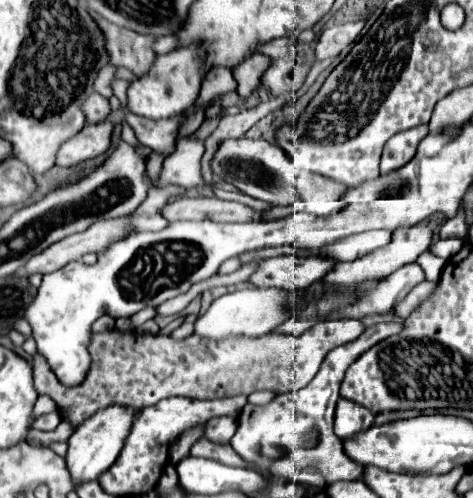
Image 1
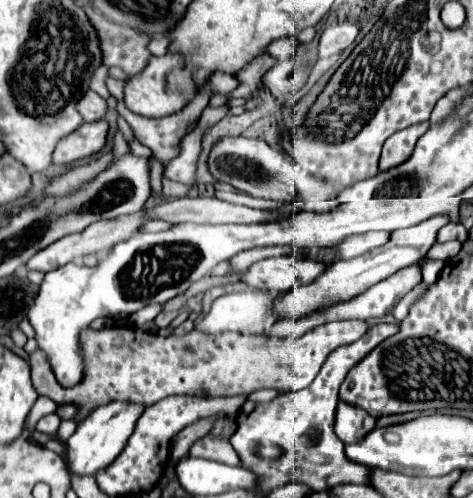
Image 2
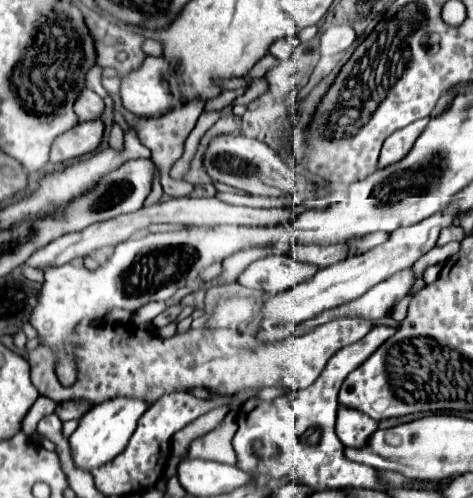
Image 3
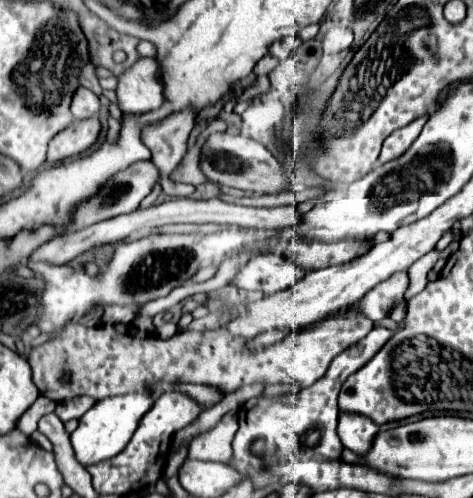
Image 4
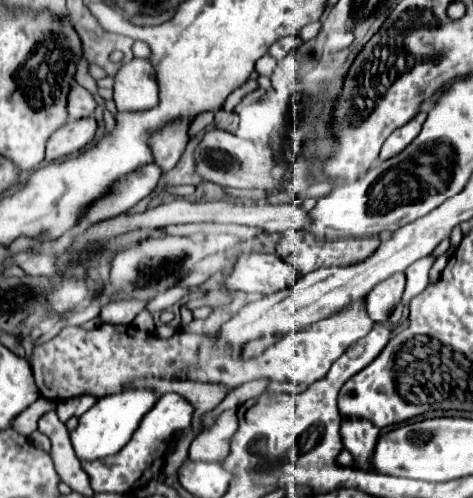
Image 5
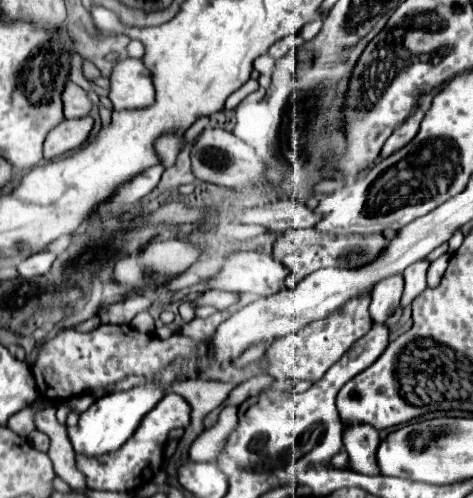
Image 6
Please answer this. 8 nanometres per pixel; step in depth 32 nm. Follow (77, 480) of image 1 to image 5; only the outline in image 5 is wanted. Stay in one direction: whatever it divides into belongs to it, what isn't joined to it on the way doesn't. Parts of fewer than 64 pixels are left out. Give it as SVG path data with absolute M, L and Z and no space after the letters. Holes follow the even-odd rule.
M136 390L136 392L124 392L116 396L106 396L104 400L98 400L88 412L80 416L78 428L70 434L72 446L76 450L78 460L92 462L106 456L112 456L128 444L132 434L136 432L142 416L152 408L152 404L158 400L158 394L152 390Z

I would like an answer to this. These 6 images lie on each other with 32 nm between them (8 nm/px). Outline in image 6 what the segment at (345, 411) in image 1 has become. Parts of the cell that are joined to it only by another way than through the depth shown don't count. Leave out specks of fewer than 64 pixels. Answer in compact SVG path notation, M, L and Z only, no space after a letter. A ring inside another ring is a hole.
M352 424L342 430L344 448L350 456L350 468L364 474L380 474L376 468L376 444L380 444L378 430L370 424Z

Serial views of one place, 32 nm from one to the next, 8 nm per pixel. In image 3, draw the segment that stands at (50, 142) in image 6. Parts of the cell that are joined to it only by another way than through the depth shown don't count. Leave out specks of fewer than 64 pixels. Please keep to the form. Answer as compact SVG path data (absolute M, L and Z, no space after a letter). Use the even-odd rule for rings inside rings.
M90 120L90 122L80 122L72 132L66 132L60 136L60 140L52 146L52 164L68 162L74 158L80 158L84 154L90 154L98 150L104 138L104 122L102 120Z

